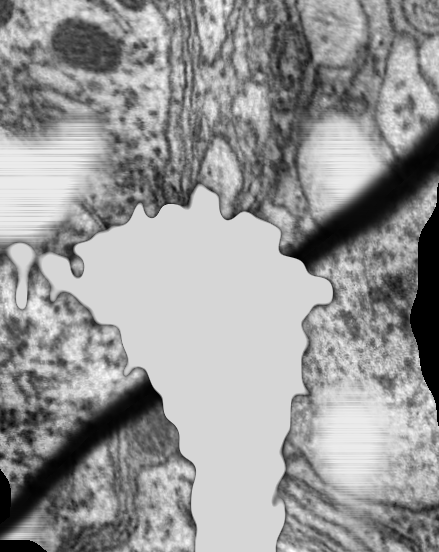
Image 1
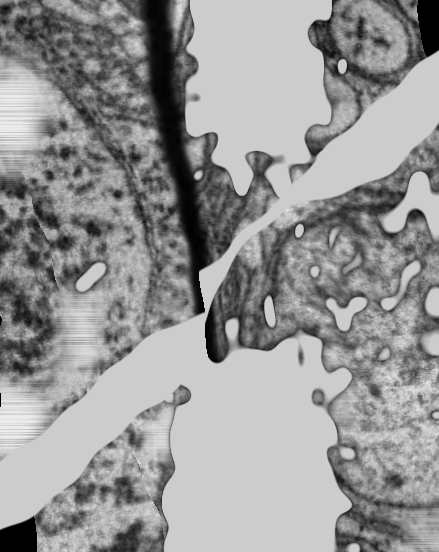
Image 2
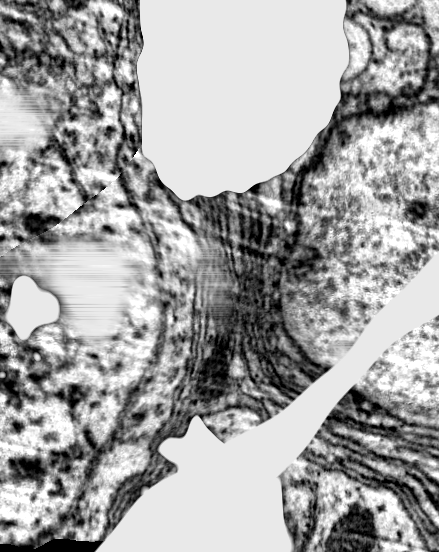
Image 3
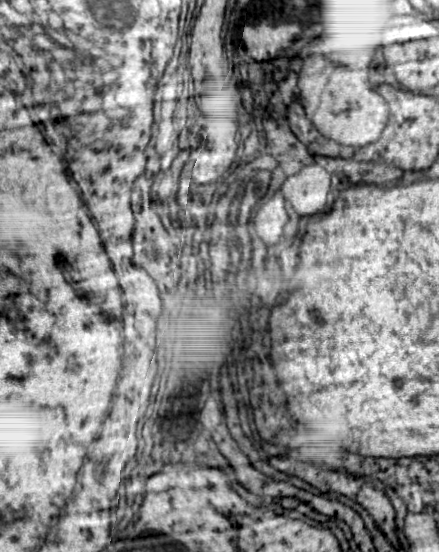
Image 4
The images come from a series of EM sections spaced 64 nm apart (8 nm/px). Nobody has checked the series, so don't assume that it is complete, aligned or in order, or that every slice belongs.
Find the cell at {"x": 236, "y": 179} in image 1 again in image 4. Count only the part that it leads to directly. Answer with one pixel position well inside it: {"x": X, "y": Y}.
{"x": 215, "y": 144}

